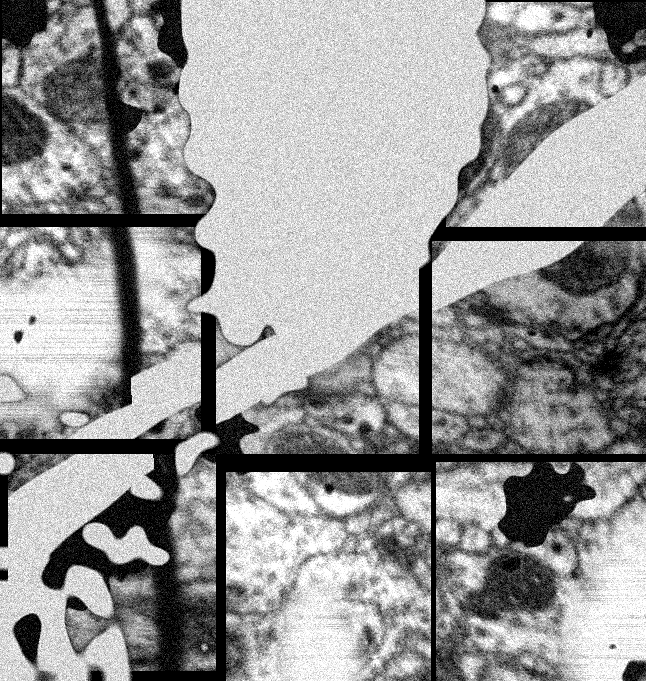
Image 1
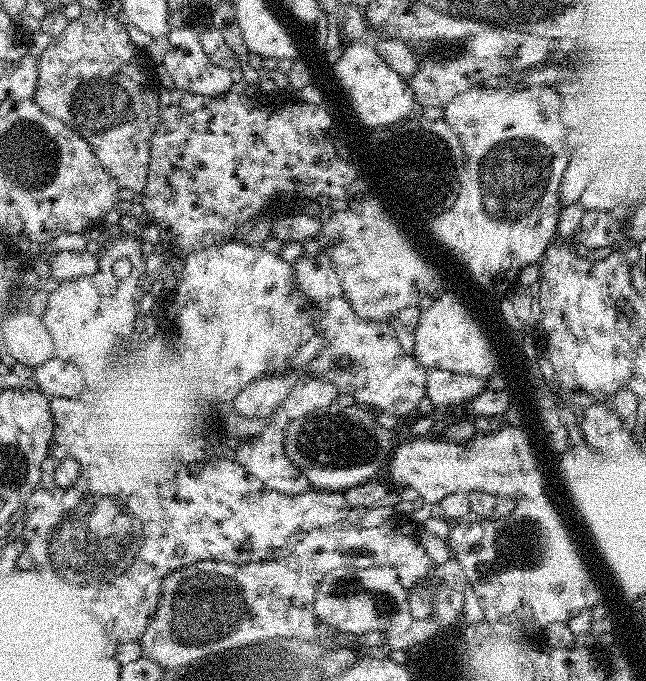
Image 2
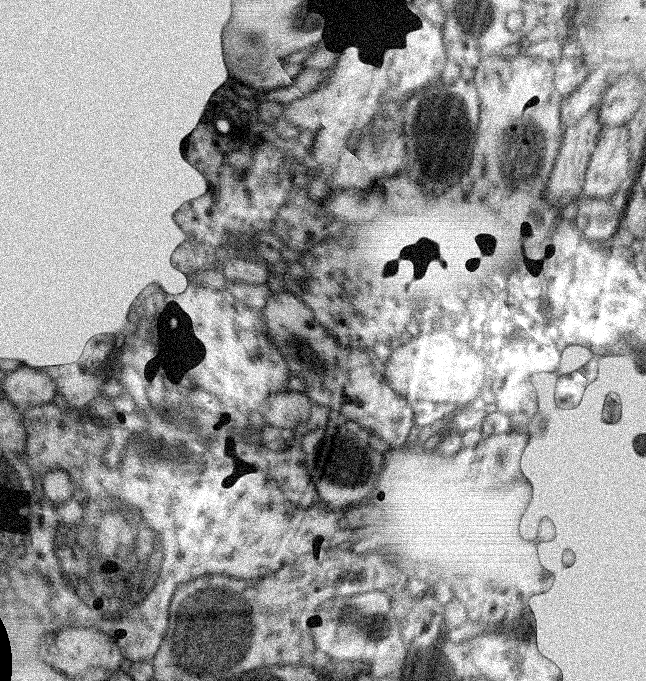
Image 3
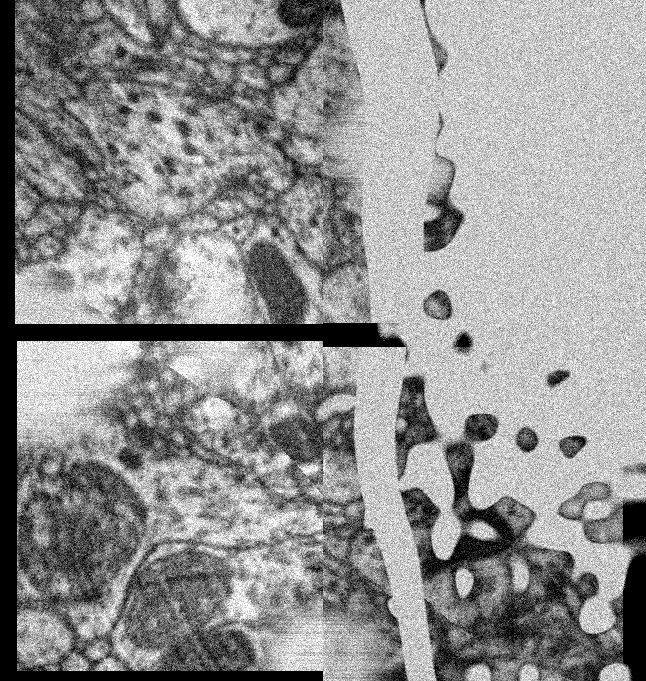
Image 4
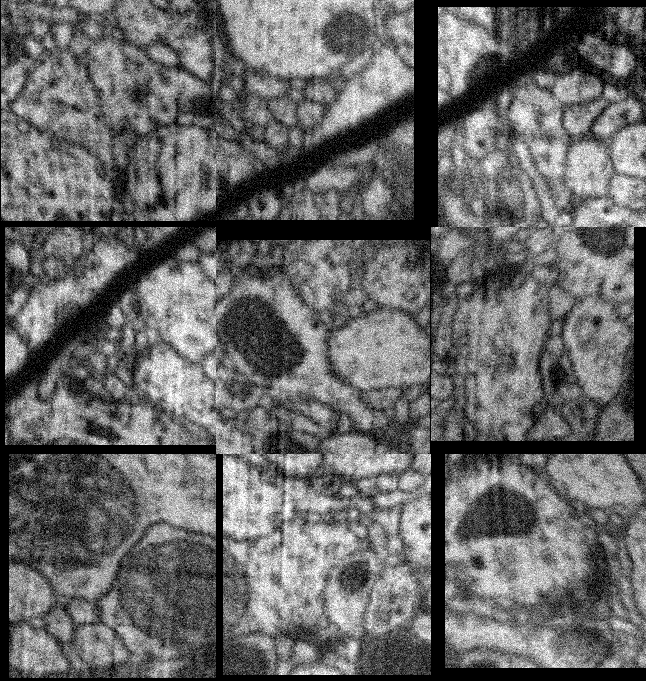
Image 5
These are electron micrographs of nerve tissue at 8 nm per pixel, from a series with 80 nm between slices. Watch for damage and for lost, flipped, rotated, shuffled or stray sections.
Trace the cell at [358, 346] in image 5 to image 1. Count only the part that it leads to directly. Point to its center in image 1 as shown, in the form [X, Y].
[456, 378]

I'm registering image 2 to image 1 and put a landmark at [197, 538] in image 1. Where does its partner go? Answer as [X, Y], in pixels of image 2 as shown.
[206, 533]

